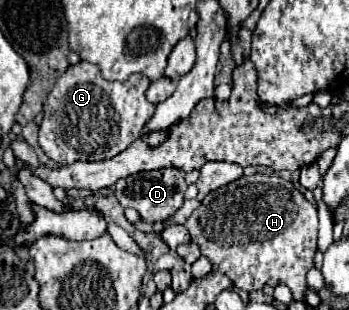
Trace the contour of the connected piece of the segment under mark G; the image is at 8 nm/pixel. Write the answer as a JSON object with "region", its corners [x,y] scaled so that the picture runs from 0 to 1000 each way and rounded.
{"region":[[[264,200],[195,213],[126,335],[126,387],[109,432],[115,477],[166,529],[327,510],[413,432],[413,406],[441,368],[447,342],[413,310],[424,277],[430,258],[407,239],[378,239],[361,265],[338,265],[298,258]]]}

